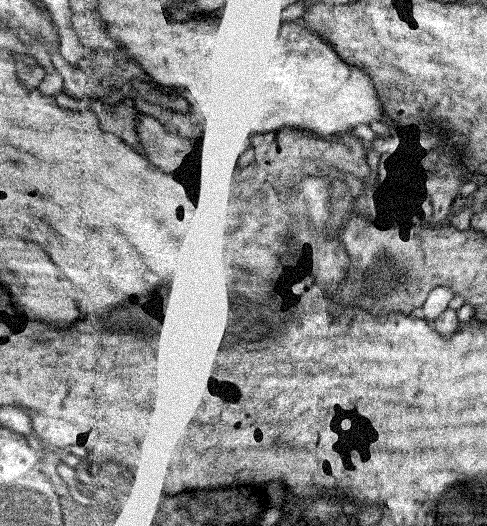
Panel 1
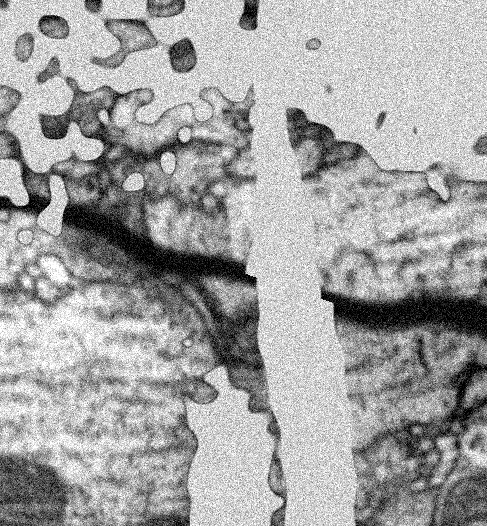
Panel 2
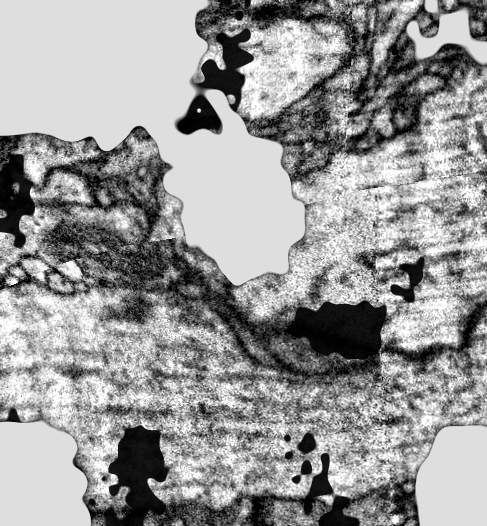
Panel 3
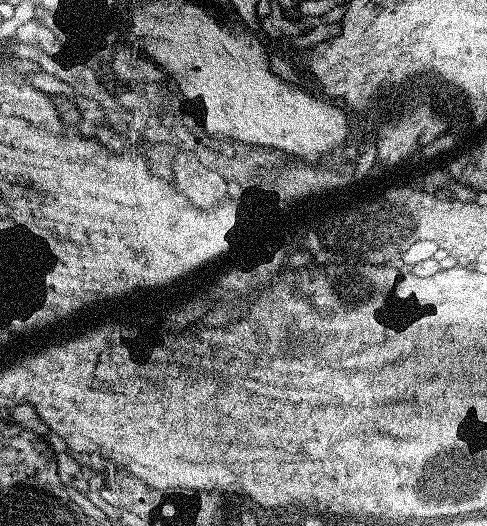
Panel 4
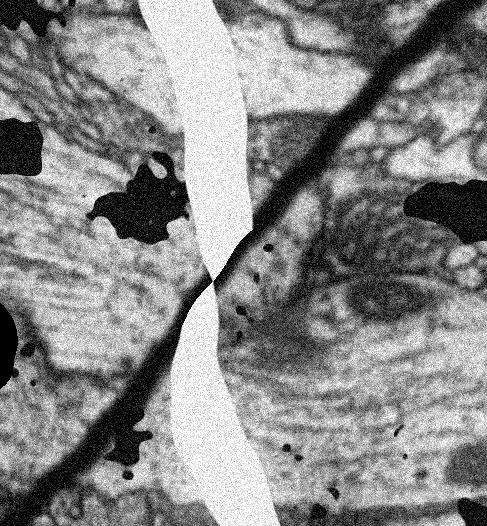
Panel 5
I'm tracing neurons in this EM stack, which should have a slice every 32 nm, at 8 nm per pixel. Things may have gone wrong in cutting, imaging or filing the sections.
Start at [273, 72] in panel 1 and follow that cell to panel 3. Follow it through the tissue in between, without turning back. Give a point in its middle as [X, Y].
[253, 67]

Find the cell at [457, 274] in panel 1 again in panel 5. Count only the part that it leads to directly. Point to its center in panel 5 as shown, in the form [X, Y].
[378, 224]

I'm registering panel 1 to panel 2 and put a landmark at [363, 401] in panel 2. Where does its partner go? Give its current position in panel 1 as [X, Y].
[135, 438]

